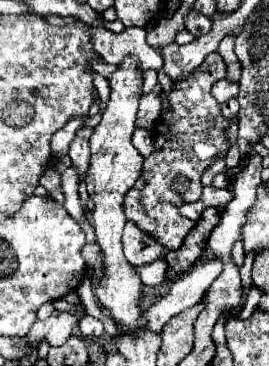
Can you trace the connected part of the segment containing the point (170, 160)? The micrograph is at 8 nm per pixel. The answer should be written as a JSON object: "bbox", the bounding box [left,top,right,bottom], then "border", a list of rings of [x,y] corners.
{"bbox":[123,53,229,249],"border":[[[209,53],[205,63],[201,63],[193,75],[175,85],[167,97],[171,111],[161,115],[153,131],[155,151],[145,159],[137,183],[125,195],[123,207],[127,219],[155,237],[165,249],[179,249],[187,233],[195,227],[191,219],[185,219],[177,211],[177,207],[201,197],[201,175],[213,163],[209,159],[225,157],[229,149],[223,137],[229,119],[221,115],[221,105],[211,97],[211,85],[219,79],[225,79],[225,63],[219,53]]]}

